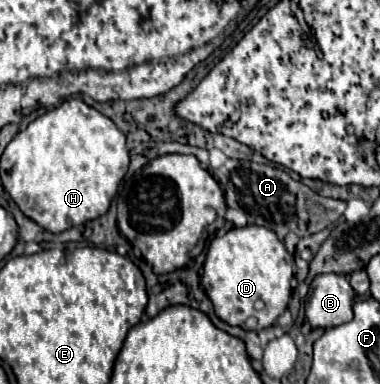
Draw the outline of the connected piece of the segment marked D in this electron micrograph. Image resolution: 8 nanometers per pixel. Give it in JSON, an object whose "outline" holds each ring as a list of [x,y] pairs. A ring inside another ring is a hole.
{"outline":[[[258,225],[234,227],[224,237],[216,237],[206,255],[202,287],[210,297],[216,315],[247,331],[272,327],[288,307],[294,277],[294,257],[274,231]]]}

